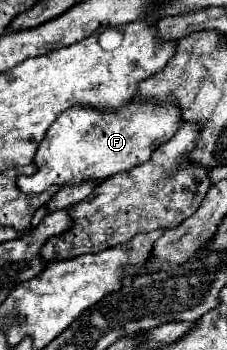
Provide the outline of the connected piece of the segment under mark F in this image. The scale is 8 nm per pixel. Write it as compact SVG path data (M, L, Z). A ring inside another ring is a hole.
M127 102L117 112L105 112L105 110L95 110L95 108L73 108L69 112L63 112L49 128L47 136L43 138L33 164L37 166L37 172L33 176L19 176L17 178L17 188L23 194L39 194L47 190L49 186L73 186L73 184L83 184L89 180L105 180L111 178L119 172L127 172L151 158L151 154L165 144L177 130L179 130L179 112L175 106L155 106L155 104L145 104L145 102Z

